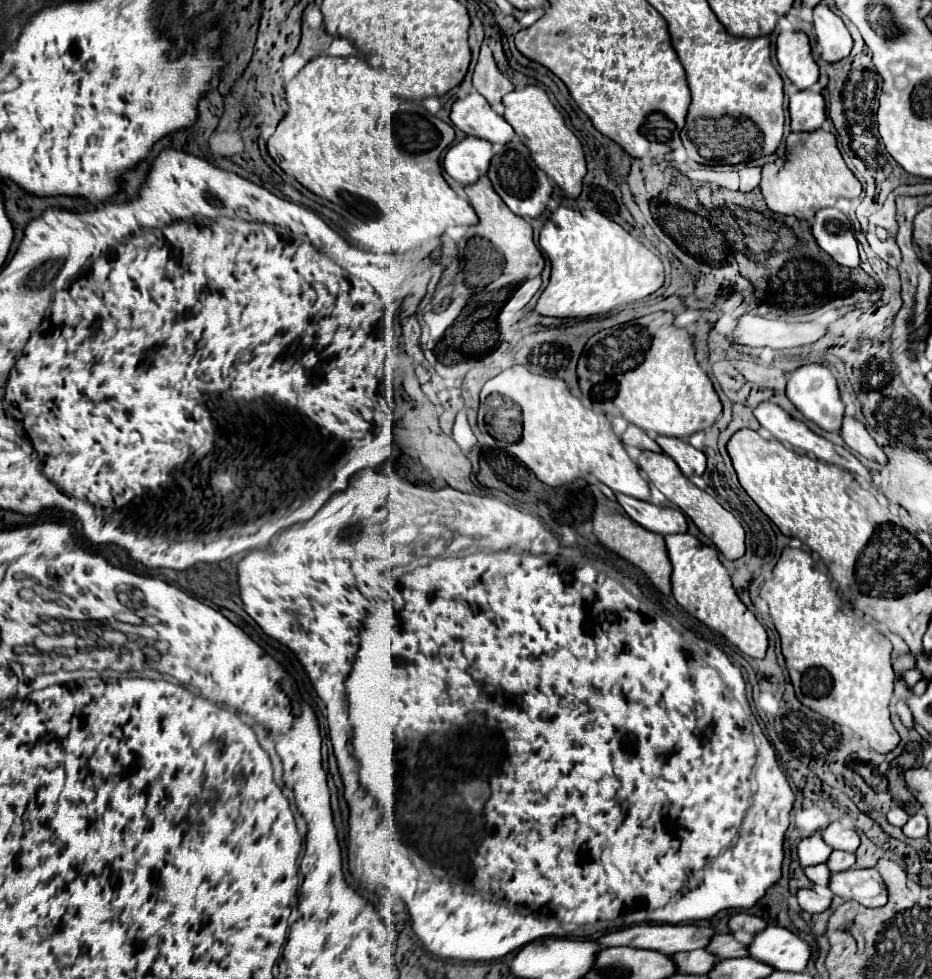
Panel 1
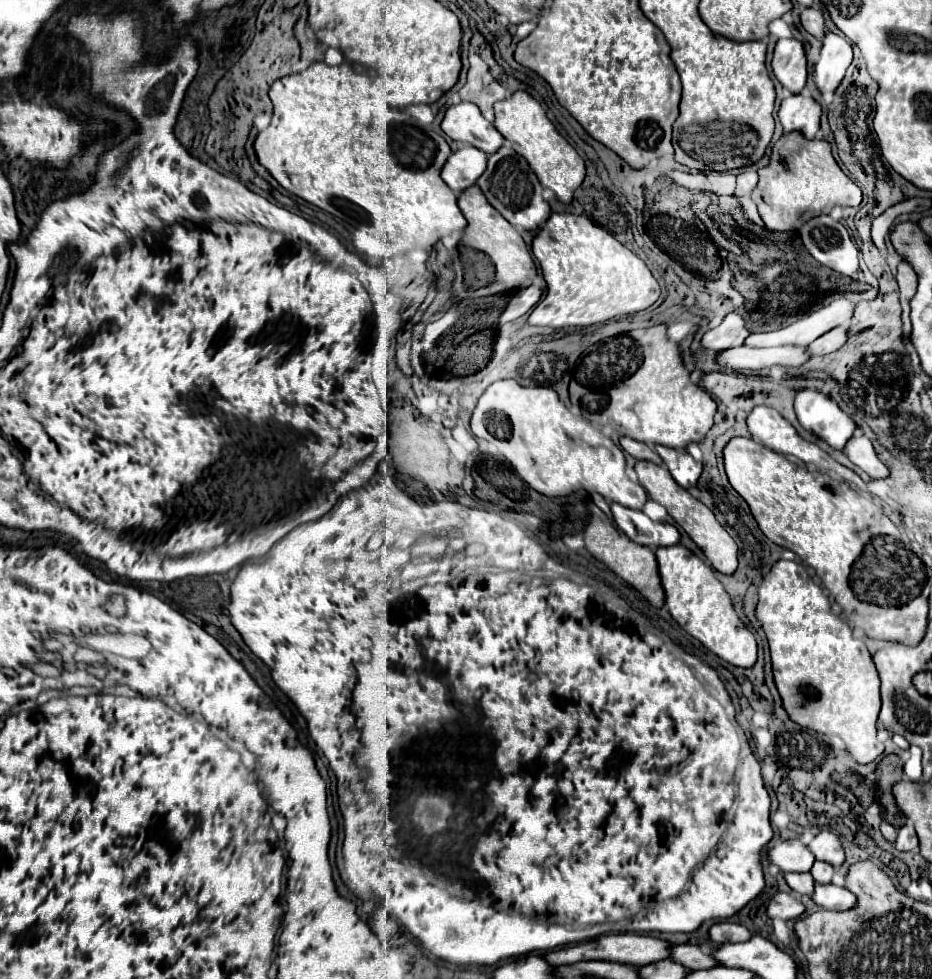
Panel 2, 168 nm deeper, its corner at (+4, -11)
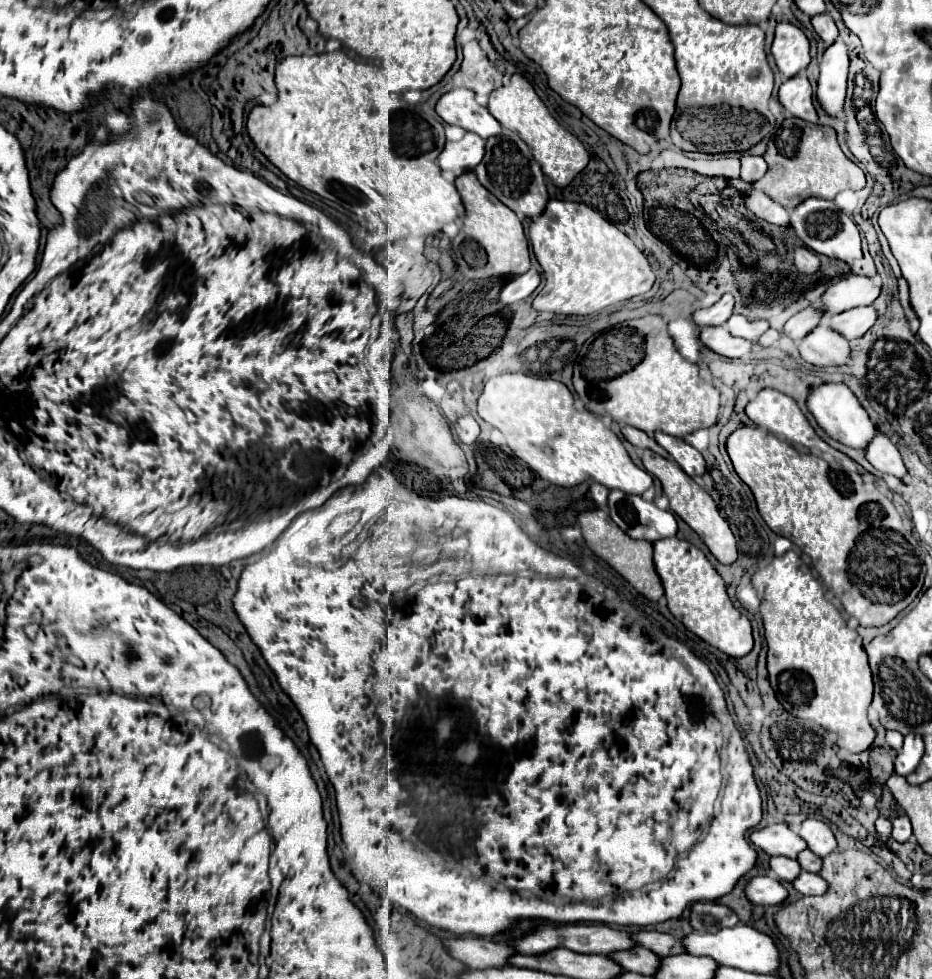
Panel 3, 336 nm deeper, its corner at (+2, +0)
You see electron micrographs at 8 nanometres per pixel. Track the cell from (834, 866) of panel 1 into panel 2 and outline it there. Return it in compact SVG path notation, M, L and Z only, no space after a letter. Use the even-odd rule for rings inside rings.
M816 862L810 870L810 874L814 876L814 880L818 884L829 884L832 882L832 876L834 876L834 868L830 864L824 864L824 862Z

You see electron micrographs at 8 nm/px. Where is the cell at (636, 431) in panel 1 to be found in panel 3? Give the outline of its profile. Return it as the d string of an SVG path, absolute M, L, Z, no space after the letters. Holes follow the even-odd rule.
M630 425L622 427L622 435L624 435L626 441L630 441L634 447L652 449L654 453L658 453L658 455L662 455L662 457L668 457L668 451L666 451L666 449L662 449L650 435L646 435L644 431L640 431L640 429L636 429L636 427L630 427Z

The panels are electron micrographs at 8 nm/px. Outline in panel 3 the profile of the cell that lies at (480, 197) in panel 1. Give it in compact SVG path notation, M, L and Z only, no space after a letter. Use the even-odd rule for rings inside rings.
M466 171L454 181L462 203L466 207L462 231L466 239L474 239L480 243L486 251L486 265L480 269L472 269L470 279L486 279L486 277L504 277L504 275L522 275L530 269L530 253L528 253L528 239L524 235L520 219L514 215L512 209L508 209L504 203L500 203L488 189L480 185L474 171Z

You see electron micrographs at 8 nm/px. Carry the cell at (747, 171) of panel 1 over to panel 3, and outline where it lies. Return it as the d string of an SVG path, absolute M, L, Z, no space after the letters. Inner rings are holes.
M742 155L740 157L740 163L742 163L742 179L746 181L746 183L754 183L754 181L758 181L760 177L764 177L764 173L766 173L766 161L764 161L764 157L758 157L758 155Z

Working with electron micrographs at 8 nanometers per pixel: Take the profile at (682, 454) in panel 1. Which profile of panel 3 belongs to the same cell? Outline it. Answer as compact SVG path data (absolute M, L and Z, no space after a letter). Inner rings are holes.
M656 433L656 441L674 457L674 461L690 475L702 475L706 471L704 457L698 449L694 449L690 443L686 443L682 437L672 437L666 433Z

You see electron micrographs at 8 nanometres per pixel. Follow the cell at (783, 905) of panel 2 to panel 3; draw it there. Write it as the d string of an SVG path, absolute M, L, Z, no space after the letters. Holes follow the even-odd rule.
M752 877L746 887L744 887L746 899L754 905L780 905L786 897L788 891L782 887L782 883L778 879L770 879L770 877Z

